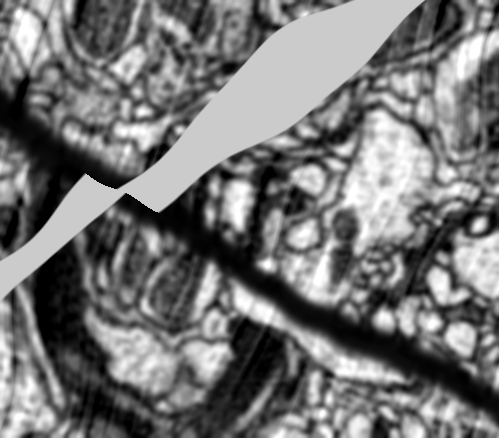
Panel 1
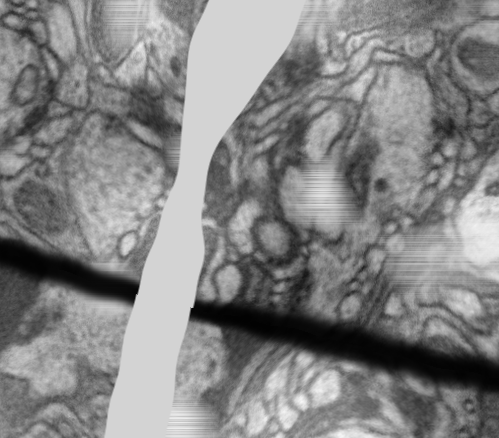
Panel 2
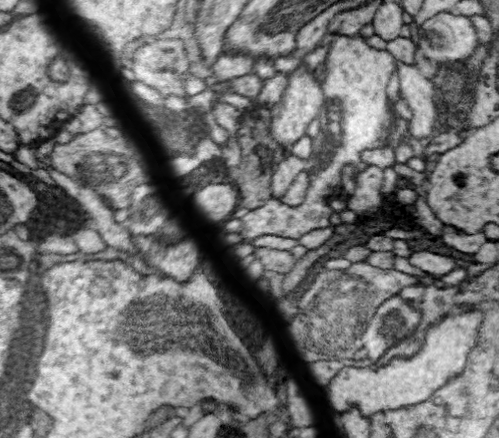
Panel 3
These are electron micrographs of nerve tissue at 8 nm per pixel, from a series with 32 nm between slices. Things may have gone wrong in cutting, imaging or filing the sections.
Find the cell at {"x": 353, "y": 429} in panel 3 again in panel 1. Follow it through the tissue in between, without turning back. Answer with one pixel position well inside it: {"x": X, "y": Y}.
{"x": 415, "y": 434}

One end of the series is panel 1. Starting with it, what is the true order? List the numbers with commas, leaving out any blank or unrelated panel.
1, 2, 3

